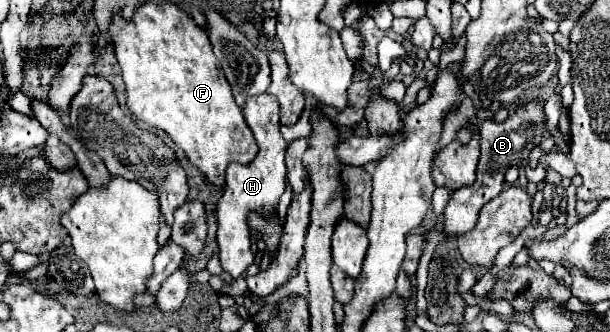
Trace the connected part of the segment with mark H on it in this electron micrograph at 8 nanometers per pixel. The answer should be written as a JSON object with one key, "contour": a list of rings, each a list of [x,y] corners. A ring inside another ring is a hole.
{"contour":[[[264,92],[250,96],[246,104],[242,106],[244,120],[250,126],[256,144],[260,148],[258,156],[254,162],[248,166],[240,164],[230,164],[228,174],[226,174],[226,186],[222,192],[222,198],[218,202],[218,246],[220,246],[220,262],[226,272],[232,274],[232,278],[238,278],[252,262],[252,242],[250,242],[250,228],[246,224],[248,212],[258,210],[264,214],[272,214],[278,206],[278,198],[282,196],[286,188],[286,164],[284,164],[284,154],[286,154],[286,140],[280,134],[280,104],[276,96]]]}

